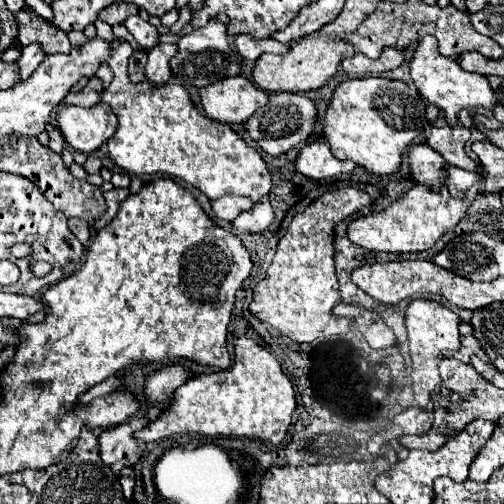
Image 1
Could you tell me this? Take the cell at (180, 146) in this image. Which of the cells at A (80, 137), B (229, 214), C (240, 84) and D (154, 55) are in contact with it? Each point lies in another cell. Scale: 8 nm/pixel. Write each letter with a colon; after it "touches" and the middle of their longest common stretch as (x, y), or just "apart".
A: touches (111, 110)
B: touches (235, 195)
C: touches (215, 119)
D: touches (157, 84)

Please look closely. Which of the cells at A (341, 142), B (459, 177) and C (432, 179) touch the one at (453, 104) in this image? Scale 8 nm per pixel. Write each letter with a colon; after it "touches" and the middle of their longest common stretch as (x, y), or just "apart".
A: touches (422, 96)
B: apart
C: apart

